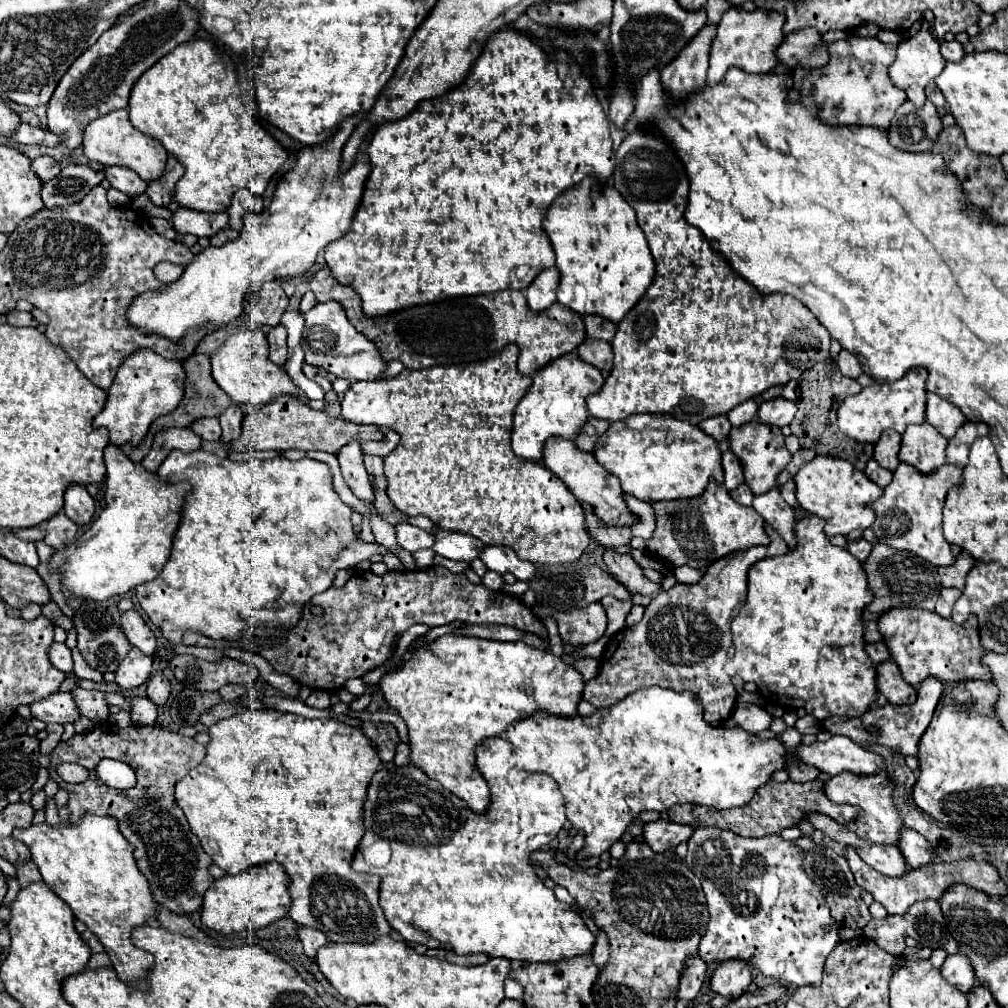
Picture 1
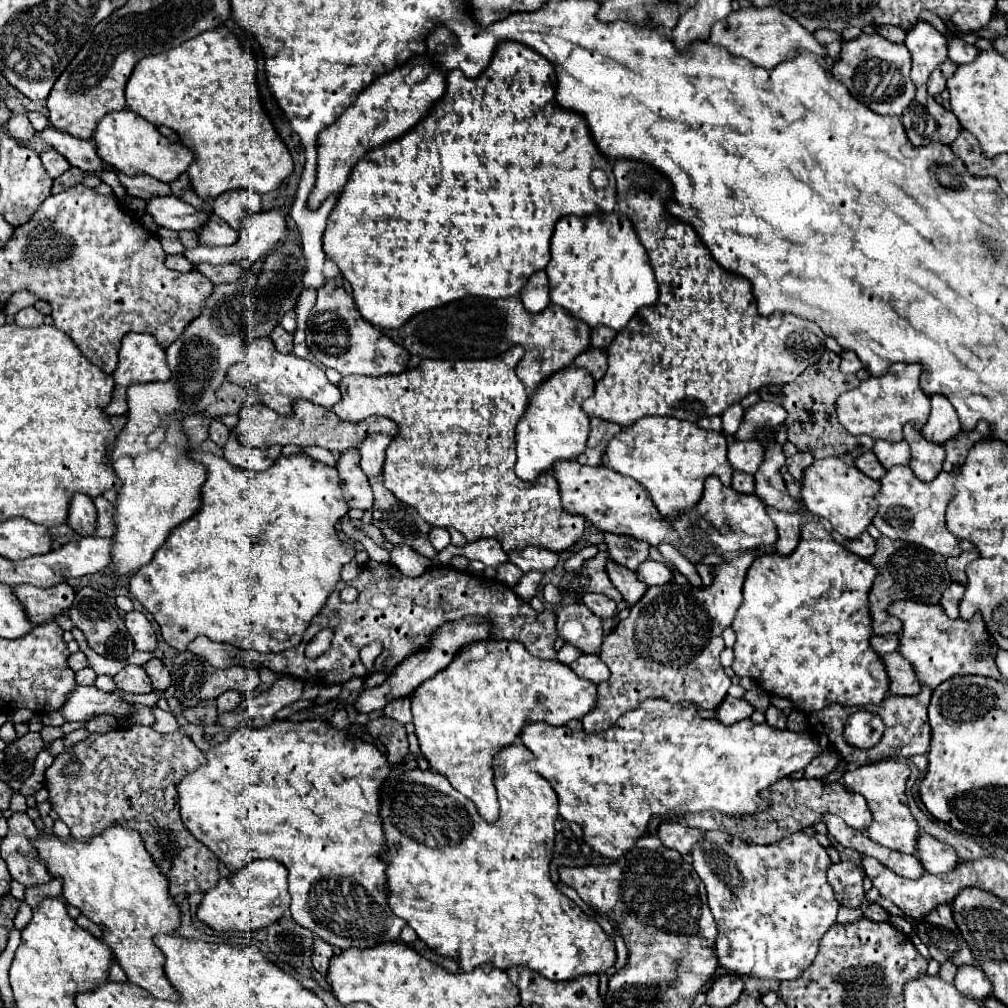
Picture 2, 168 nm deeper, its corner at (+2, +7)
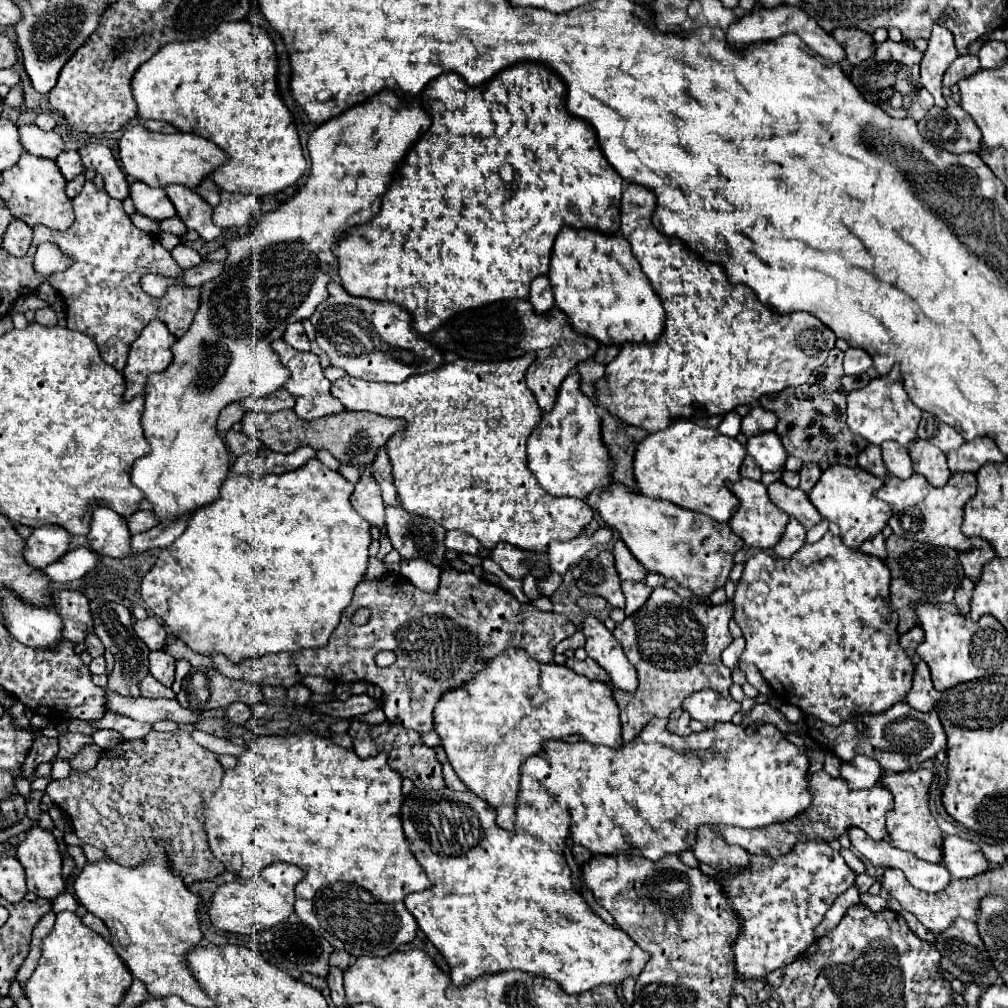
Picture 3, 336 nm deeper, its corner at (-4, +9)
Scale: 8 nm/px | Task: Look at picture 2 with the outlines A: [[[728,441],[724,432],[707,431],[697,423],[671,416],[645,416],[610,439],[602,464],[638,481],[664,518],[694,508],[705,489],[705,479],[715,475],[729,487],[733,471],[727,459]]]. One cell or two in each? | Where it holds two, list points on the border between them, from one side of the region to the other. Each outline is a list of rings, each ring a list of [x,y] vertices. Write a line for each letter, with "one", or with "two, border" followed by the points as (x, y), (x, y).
A: one

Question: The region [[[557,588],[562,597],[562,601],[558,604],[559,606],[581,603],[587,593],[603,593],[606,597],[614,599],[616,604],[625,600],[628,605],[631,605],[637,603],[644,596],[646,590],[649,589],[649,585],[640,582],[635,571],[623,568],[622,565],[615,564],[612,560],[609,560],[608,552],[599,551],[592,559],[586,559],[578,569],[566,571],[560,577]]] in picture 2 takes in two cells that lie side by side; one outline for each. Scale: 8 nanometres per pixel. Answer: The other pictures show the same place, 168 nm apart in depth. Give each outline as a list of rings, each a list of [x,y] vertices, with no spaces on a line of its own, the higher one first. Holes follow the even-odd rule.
[[[599,551],[592,559],[586,559],[578,569],[566,571],[557,585],[562,597],[558,605],[581,603],[587,593],[603,593],[614,599],[616,604],[623,601],[622,594],[608,578],[607,560],[608,552]]]
[[[607,560],[606,570],[608,578],[614,584],[614,588],[618,589],[628,605],[637,603],[644,596],[646,590],[649,589],[649,585],[639,581],[635,571],[623,568],[622,565],[615,564],[612,560]]]

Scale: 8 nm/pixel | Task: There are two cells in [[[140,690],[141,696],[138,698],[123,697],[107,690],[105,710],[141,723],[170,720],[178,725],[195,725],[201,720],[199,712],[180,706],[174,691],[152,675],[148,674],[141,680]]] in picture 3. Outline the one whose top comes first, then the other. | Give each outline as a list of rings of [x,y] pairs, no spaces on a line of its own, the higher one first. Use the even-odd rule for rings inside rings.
[[[149,674],[144,680],[141,680],[140,690],[141,696],[148,699],[176,699],[176,694],[172,689],[165,687],[160,681],[157,681],[157,679],[154,679],[154,677]]]
[[[109,690],[105,710],[141,723],[153,724],[170,720],[178,725],[195,725],[201,720],[199,712],[180,706],[177,699],[148,699],[144,696],[129,698]]]

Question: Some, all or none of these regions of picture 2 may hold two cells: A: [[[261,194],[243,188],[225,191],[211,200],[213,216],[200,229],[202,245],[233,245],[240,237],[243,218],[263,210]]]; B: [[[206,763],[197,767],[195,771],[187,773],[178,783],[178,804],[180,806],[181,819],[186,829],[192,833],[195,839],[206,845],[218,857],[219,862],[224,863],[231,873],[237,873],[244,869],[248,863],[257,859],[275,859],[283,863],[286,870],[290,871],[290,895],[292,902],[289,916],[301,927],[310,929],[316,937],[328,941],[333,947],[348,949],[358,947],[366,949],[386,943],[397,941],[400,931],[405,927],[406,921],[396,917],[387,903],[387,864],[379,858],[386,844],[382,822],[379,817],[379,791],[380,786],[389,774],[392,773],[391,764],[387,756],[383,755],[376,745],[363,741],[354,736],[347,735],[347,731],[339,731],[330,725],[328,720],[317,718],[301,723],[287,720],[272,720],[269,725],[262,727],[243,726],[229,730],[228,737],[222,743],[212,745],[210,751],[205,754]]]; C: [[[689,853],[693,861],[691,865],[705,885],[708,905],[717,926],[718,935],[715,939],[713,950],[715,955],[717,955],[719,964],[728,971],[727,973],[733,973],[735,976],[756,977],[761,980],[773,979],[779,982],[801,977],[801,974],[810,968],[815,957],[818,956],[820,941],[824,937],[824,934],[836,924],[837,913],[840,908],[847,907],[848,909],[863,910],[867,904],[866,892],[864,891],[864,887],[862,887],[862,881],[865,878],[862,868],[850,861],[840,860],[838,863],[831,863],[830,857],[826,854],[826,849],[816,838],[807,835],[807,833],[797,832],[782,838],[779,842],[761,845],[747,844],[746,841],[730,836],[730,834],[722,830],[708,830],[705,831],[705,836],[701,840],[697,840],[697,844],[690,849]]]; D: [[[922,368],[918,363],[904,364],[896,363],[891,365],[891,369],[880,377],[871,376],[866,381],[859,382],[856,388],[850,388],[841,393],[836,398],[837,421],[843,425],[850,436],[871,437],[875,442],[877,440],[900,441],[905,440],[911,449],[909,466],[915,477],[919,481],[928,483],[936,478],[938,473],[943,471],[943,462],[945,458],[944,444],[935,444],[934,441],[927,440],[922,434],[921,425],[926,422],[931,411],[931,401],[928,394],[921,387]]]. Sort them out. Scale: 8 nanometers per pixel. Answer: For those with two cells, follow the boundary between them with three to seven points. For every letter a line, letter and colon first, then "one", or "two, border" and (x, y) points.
A: two, border (213, 214), (217, 214), (239, 231)
B: one
C: two, border (831, 863), (826, 872), (826, 879), (835, 900), (841, 906)
D: two, border (920, 426), (910, 420), (902, 428), (904, 439)

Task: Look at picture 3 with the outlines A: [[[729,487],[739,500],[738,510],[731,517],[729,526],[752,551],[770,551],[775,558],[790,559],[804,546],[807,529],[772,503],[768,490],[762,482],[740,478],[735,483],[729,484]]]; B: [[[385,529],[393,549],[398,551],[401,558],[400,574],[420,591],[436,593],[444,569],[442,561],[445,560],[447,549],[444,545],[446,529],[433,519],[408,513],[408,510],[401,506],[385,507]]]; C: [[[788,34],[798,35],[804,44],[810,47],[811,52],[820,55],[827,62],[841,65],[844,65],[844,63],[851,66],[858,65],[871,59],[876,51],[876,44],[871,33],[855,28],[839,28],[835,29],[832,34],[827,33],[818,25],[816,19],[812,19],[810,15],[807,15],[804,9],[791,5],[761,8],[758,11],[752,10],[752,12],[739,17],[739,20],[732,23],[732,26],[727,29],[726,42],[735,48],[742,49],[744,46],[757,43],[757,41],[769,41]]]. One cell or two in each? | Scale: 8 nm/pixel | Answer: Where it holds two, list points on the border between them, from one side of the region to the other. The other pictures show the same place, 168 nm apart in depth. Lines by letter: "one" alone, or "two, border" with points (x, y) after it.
A: two, border (790, 518), (780, 535), (771, 551)
B: two, border (401, 560), (423, 559), (431, 562), (441, 571)
C: two, border (832, 34), (833, 38), (843, 48), (845, 62)

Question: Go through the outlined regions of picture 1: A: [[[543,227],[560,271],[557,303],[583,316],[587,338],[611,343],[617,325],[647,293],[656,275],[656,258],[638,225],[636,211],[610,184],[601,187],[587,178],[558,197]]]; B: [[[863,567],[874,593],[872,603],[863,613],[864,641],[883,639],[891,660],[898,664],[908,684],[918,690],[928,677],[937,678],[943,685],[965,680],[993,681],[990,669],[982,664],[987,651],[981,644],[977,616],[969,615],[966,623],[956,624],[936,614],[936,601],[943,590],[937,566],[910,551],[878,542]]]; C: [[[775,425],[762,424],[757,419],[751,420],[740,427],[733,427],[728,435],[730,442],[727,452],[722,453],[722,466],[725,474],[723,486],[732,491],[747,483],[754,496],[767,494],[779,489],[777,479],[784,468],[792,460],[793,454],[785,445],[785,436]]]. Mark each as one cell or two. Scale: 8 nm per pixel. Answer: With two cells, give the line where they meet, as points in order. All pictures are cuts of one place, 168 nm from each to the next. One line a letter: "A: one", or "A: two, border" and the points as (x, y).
A: two, border (583, 316), (589, 314), (599, 315), (617, 324)
B: two, border (934, 611), (909, 606), (896, 606), (888, 609), (877, 620), (879, 632), (883, 638)
C: two, border (729, 450), (734, 453), (742, 465), (745, 482)

